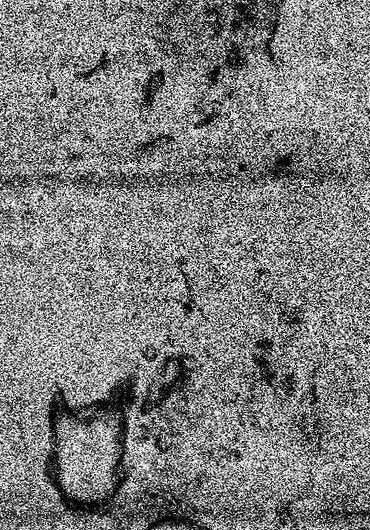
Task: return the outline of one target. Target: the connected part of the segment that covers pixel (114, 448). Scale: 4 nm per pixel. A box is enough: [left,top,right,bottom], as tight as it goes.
[56,420,122,506]

